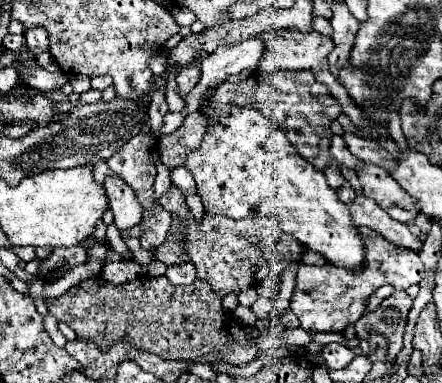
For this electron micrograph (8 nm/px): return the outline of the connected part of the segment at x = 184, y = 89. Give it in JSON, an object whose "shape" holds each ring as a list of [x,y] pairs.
{"shape":[[[195,57],[195,61],[189,65],[189,67],[183,67],[181,71],[179,71],[179,75],[177,75],[177,93],[179,93],[179,97],[181,99],[185,99],[187,97],[187,93],[189,93],[189,89],[197,83],[197,79],[199,79],[199,61],[201,61],[201,57]]]}

